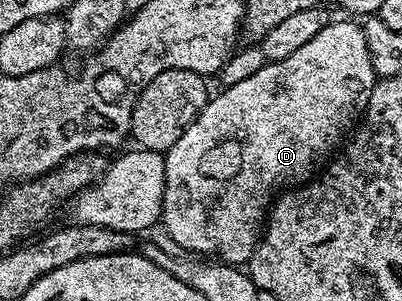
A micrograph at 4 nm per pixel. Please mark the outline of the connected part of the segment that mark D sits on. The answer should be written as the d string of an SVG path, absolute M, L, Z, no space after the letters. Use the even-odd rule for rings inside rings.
M329 20L328 25L322 27L322 31L318 31L318 35L314 35L314 39L310 39L310 43L305 43L301 49L294 51L294 55L286 55L286 59L281 61L261 64L261 69L254 70L249 77L241 76L232 86L221 88L220 94L217 97L215 94L209 100L205 108L185 127L181 138L163 154L165 159L165 197L162 224L184 251L192 255L203 255L208 259L219 259L233 267L240 267L249 262L257 242L261 238L266 214L277 194L289 187L305 185L316 177L321 166L329 160L328 152L332 148L335 150L349 136L353 126L364 116L364 109L370 99L370 91L376 86L378 78L372 66L370 51L366 47L366 35L363 28L357 22L356 25L352 22L355 20L344 20L348 21Z

